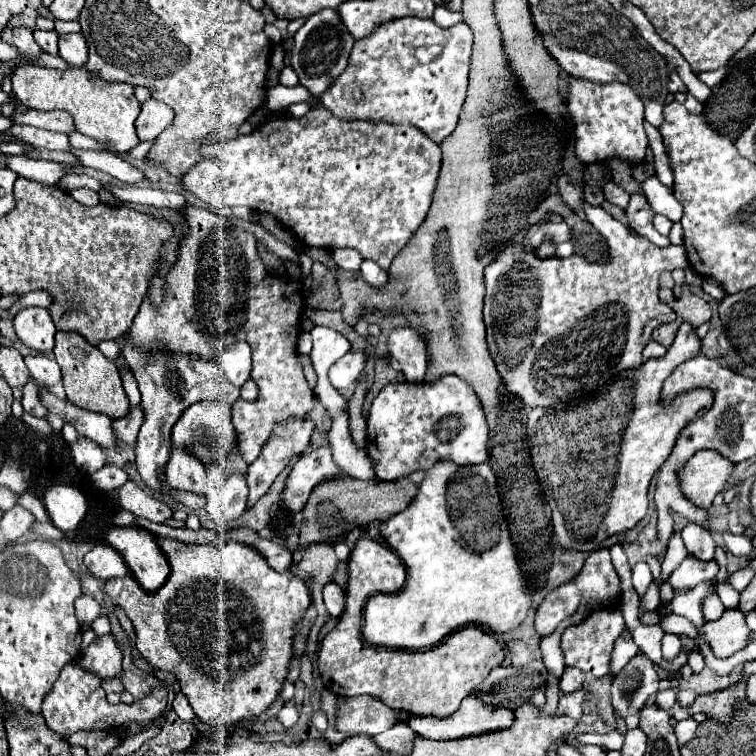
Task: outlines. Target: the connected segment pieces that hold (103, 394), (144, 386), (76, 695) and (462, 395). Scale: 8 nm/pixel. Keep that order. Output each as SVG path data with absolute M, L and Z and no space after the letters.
M59 331L55 335L53 351L55 351L55 359L63 373L67 401L71 401L73 405L83 407L87 411L103 413L111 419L119 419L119 417L125 417L125 413L129 413L129 399L123 389L123 381L119 377L119 369L117 369L115 361L109 361L97 347L89 345L77 333Z
M125 337L117 339L123 357L129 361L135 379L139 383L139 391L141 391L141 409L145 413L145 421L141 425L139 431L139 439L137 439L137 449L135 449L135 463L137 463L137 471L143 479L143 483L153 489L153 491L161 491L167 493L169 497L173 497L177 503L183 503L185 507L193 509L193 495L191 493L183 493L183 491L173 491L169 487L165 487L159 481L159 475L165 471L165 465L169 461L169 453L171 453L171 427L175 425L175 421L181 417L181 413L201 401L201 399L211 399L211 401L225 401L225 403L235 403L239 399L239 389L235 385L229 383L229 379L225 377L225 373L221 373L221 367L213 361L199 361L195 357L189 355L175 355L175 353L153 353L153 355L145 355L139 349L133 349L131 341L127 341Z
M69 663L59 679L55 681L51 693L45 695L45 701L41 705L41 713L45 717L45 723L49 729L69 737L77 731L109 731L113 727L119 727L129 721L145 723L155 717L159 717L167 707L167 693L163 687L157 687L151 691L151 695L133 701L133 705L111 705L105 697L105 691L101 687L101 680L96 675L89 675L79 667L79 663Z
M455 375L437 379L435 383L389 383L375 397L367 417L367 445L365 451L375 465L375 475L382 481L395 481L411 475L413 471L425 471L441 459L457 465L475 465L489 459L487 453L487 421L481 411L481 403L473 389Z

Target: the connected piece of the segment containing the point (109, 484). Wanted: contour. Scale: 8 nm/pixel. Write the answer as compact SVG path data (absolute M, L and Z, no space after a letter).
M105 465L101 471L93 475L93 481L95 481L95 487L101 491L115 491L127 481L127 471L115 465Z

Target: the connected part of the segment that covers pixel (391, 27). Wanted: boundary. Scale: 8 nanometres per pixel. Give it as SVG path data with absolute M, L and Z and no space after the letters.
M419 17L385 21L369 37L355 41L347 69L319 99L339 117L411 125L441 143L457 127L467 97L471 45L473 33L463 21L449 29Z

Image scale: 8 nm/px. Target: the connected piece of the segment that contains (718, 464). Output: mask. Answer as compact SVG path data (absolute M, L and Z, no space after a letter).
M697 451L679 471L677 471L677 477L679 477L679 487L681 491L685 493L685 497L697 505L697 507L703 507L703 509L709 509L715 495L723 491L723 485L729 481L731 477L731 471L733 471L733 463L729 463L725 457L721 457L717 451Z

